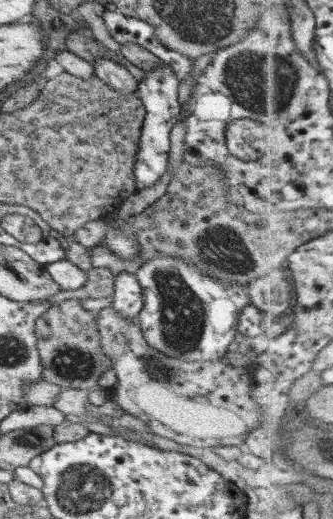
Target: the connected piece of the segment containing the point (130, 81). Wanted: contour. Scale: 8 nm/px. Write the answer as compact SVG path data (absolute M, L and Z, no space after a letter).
M98 58L90 63L94 66L94 75L114 91L118 91L122 95L137 91L139 81L123 65L106 58Z

